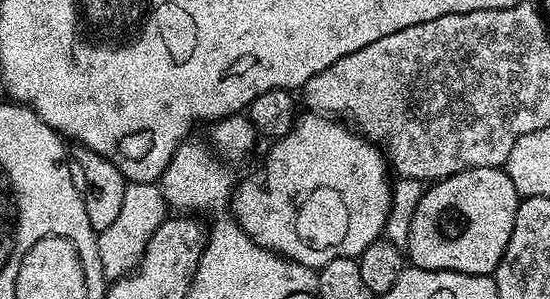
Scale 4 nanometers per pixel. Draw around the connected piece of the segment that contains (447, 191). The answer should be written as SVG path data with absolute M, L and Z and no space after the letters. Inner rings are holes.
M464 168L457 174L434 181L424 191L421 202L417 202L417 210L413 210L413 222L409 226L409 238L405 245L410 263L425 270L491 276L505 254L505 246L509 246L509 234L513 234L520 199L519 191L503 168Z

